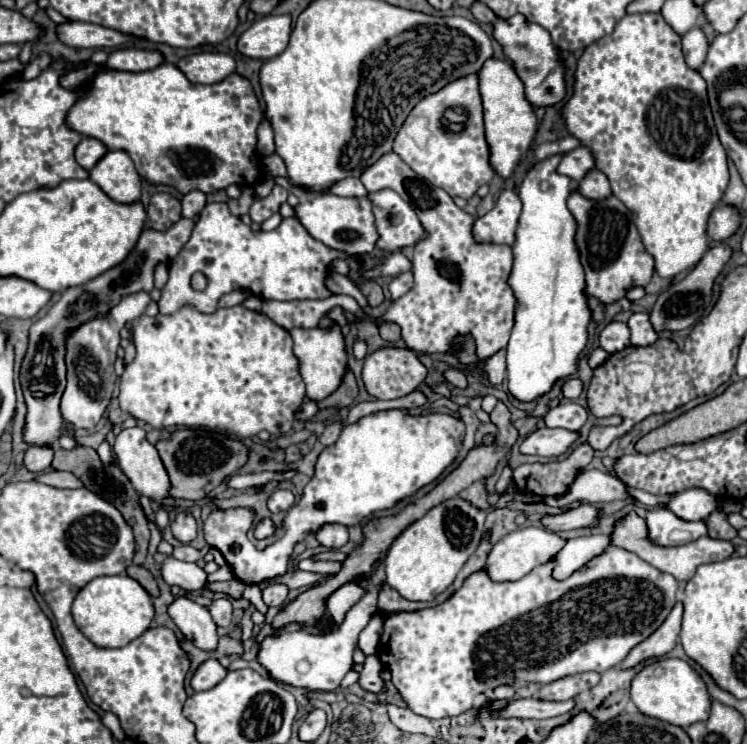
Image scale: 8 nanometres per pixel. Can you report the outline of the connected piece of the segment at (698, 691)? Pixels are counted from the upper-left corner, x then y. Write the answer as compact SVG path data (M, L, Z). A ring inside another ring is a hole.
M660 658L652 664L646 664L632 680L630 698L644 716L682 728L700 720L708 720L710 714L710 696L706 692L706 684L688 662L678 658Z

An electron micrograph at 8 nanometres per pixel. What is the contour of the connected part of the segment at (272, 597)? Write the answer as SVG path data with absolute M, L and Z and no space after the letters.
M276 584L276 586L268 586L264 592L262 592L262 598L266 602L266 606L276 606L280 608L286 598L288 598L288 588L284 584Z

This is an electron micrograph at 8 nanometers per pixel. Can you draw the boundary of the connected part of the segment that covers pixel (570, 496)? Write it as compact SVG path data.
M582 470L576 474L574 482L568 486L568 490L562 496L546 496L544 502L550 506L564 508L572 502L612 502L612 500L626 500L636 504L632 496L628 496L626 486L608 472L600 470Z

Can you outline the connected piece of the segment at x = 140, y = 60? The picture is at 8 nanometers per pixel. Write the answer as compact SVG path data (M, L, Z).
M122 48L110 52L108 62L104 68L112 70L126 70L126 72L144 72L160 66L164 62L162 52L158 50L144 50L144 48Z

